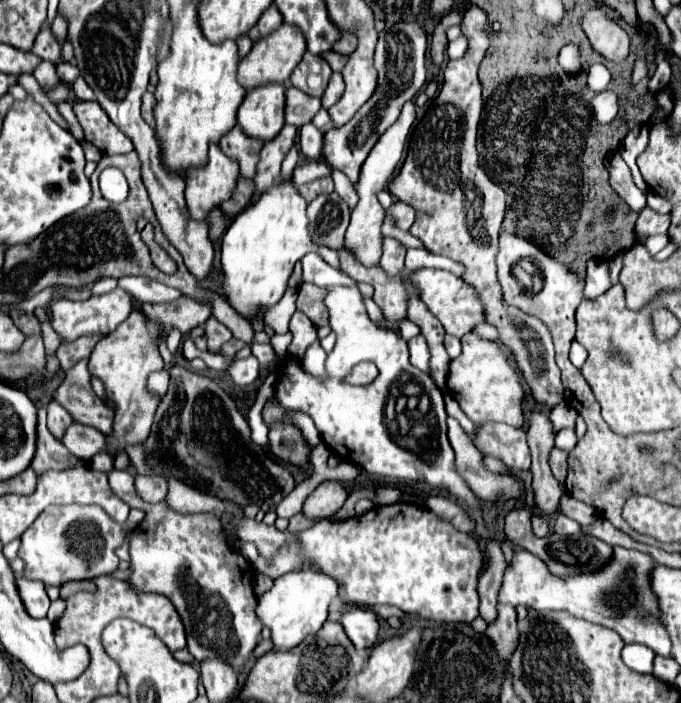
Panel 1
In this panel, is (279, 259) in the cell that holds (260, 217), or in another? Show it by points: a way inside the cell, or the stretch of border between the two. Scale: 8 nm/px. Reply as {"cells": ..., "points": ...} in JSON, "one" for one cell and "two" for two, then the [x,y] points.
{"cells":"one","points":[[270,230]]}

